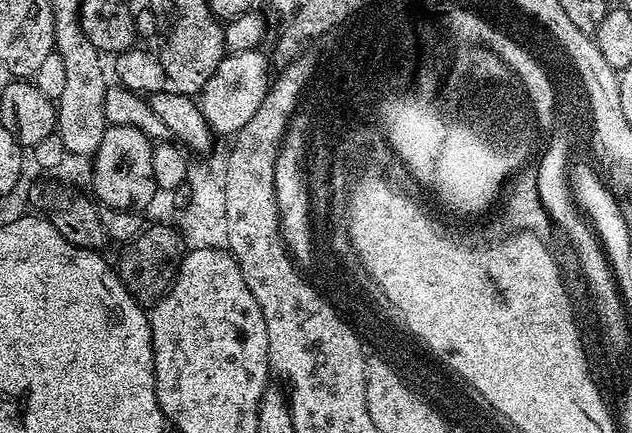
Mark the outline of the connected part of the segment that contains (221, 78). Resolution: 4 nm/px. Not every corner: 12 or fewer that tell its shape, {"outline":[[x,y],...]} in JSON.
{"outline":[[262,52],[225,54],[198,96],[217,136],[235,136],[270,86]]}

